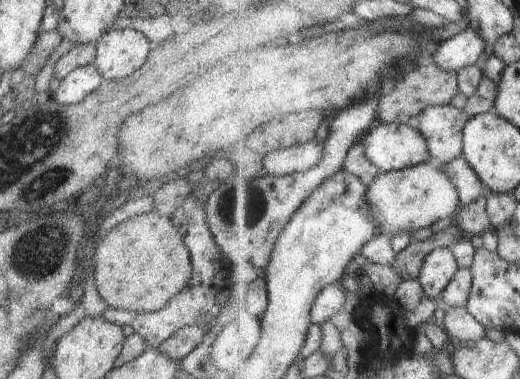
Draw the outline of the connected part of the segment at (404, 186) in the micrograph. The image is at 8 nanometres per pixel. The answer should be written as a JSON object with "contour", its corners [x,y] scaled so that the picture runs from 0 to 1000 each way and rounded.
{"contour":[[[837,422],[810,435],[740,456],[729,464],[717,491],[710,491],[710,538],[725,570],[725,591],[733,596],[733,617],[750,617],[754,625],[771,612],[788,620],[813,602],[840,591],[844,580],[871,575],[890,541],[885,501],[852,435]]]}

